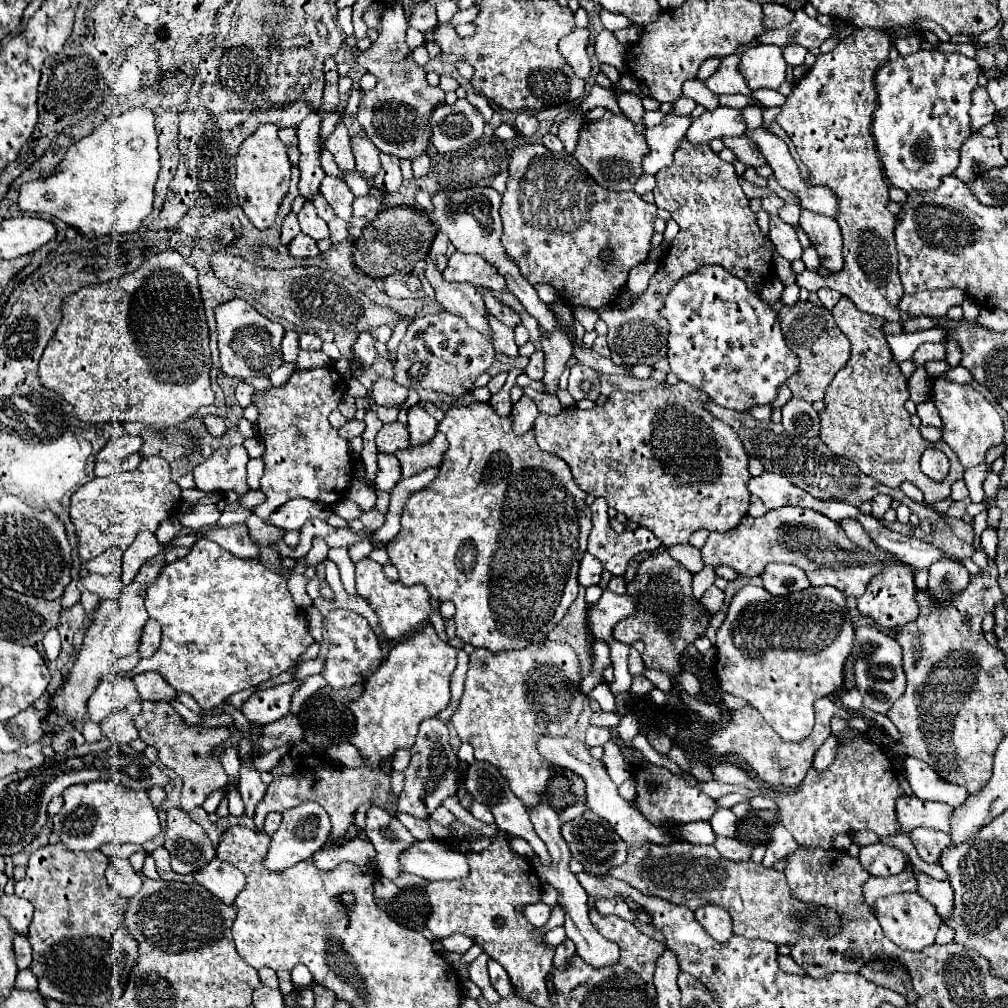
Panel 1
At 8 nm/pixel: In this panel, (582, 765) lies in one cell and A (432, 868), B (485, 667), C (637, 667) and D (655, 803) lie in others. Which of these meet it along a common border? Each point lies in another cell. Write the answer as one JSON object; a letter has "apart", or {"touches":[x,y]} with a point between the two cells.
{"A":"apart","B":{"touches":[539,751]},"C":"apart","D":{"touches":[648,818]}}

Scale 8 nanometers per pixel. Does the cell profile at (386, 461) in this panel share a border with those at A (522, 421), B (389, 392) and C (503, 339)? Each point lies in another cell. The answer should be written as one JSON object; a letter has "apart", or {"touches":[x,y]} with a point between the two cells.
{"A":"apart","B":"apart","C":"apart"}

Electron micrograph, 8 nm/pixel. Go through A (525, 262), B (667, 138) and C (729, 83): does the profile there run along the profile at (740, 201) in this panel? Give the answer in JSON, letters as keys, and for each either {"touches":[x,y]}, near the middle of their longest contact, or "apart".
{"A":{"touches":[607,305]},"B":{"touches":[672,159]},"C":"apart"}

